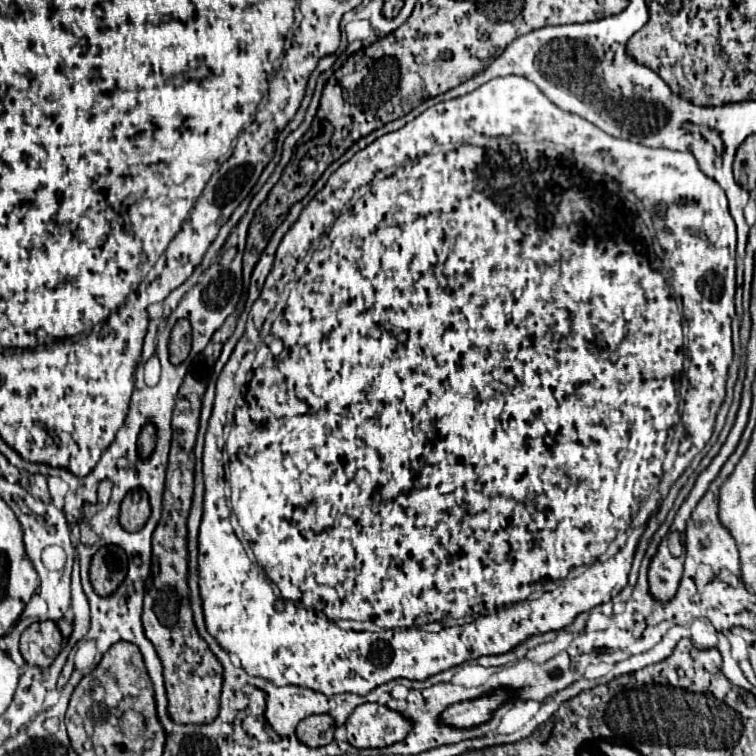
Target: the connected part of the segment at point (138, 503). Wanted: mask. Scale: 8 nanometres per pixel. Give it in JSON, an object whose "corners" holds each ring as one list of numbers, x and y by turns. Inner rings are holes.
{"corners":[[141,488,127,492,125,500,121,502,121,516,119,522,127,532,139,532,151,516,149,494]]}

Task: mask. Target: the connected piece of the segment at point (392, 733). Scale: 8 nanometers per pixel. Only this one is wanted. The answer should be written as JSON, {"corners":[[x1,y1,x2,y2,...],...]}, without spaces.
{"corners":[[381,704,357,706,347,718,345,728,347,742,353,748,387,748,409,734,409,722]]}

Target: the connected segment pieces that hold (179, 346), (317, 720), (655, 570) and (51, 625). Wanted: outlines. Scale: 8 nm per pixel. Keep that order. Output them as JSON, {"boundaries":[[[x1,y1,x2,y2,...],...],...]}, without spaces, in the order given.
{"boundaries":[[[177,320,173,332,171,332,171,342,169,342,169,354,171,354,171,364,181,364,191,352,191,324,189,320]],[[327,714,309,716,301,720,297,726,297,738,309,748,327,746,333,740,333,732,335,732,335,724]],[[667,540,661,542,655,558,649,566,649,592,655,600,667,604,677,594,683,576,683,556,673,558,667,548]],[[37,622,31,624,21,636,21,654,27,664,45,668,53,664,61,652,61,632,55,622]]]}

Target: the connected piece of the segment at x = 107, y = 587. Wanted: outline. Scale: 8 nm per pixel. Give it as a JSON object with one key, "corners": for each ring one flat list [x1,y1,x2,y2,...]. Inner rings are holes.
{"corners":[[105,546,91,560,91,584,99,596,111,596,127,576,127,554,119,546]]}

